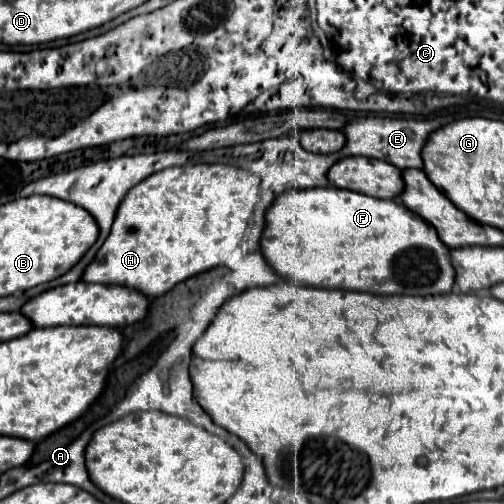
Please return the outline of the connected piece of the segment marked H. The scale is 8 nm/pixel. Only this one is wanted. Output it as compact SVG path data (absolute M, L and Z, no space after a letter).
M199 163L167 167L165 171L153 173L125 195L123 203L117 209L111 233L93 263L85 269L83 281L125 285L141 291L147 297L159 297L193 275L199 275L213 267L226 267L225 261L235 249L241 249L251 243L251 237L247 237L247 229L254 216L253 210L259 203L259 195L259 177L235 165Z

